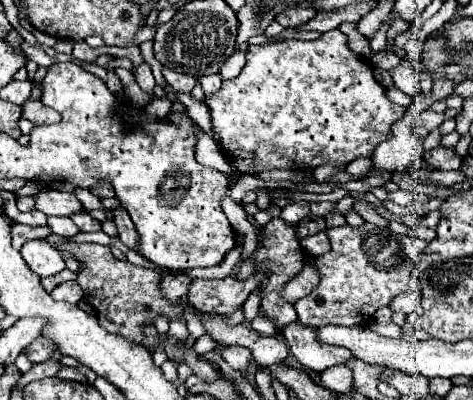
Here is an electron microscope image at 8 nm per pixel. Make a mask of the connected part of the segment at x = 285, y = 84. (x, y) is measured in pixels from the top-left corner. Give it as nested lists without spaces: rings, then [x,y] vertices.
[[[326,31],[314,41],[286,39],[266,45],[250,45],[246,51],[246,65],[240,75],[232,81],[224,81],[222,89],[206,99],[212,113],[214,133],[222,141],[236,145],[236,151],[246,151],[246,158],[230,158],[236,172],[250,173],[239,169],[243,163],[249,165],[256,159],[256,167],[270,169],[304,169],[318,167],[322,163],[350,163],[356,157],[370,157],[374,147],[384,141],[390,133],[390,125],[404,115],[404,107],[394,105],[380,83],[372,75],[372,65],[360,59],[350,47],[348,37],[338,31]]]

